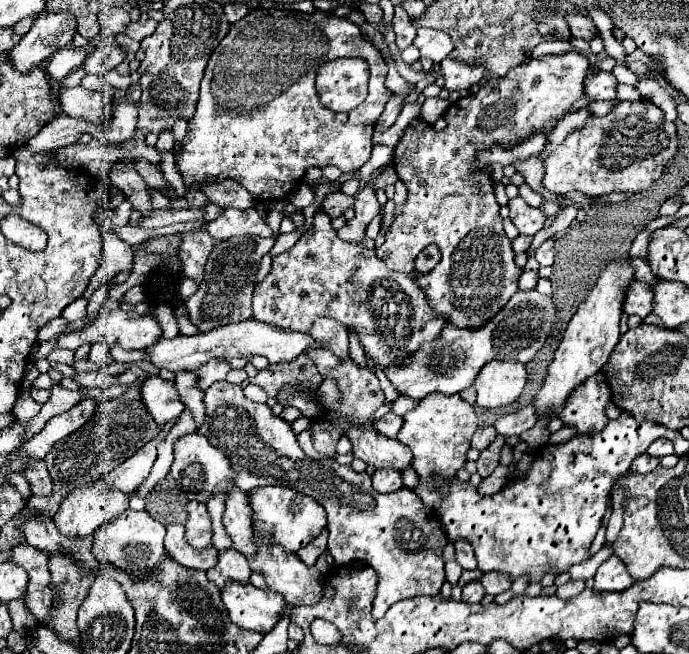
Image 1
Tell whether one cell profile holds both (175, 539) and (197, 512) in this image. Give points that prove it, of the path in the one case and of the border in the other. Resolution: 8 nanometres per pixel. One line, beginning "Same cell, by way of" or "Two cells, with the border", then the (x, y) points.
Two cells, with the border (184, 525), (186, 529), (185, 537), (191, 547), (204, 550), (212, 546)

